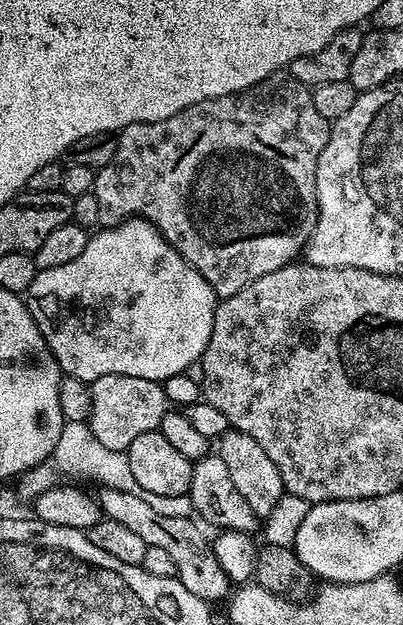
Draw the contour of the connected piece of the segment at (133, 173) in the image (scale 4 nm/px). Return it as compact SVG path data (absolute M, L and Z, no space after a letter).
M284 71L262 79L262 83L250 87L244 93L231 93L229 97L194 103L178 111L178 115L170 115L170 119L128 125L125 129L119 130L116 137L114 159L110 159L110 163L106 163L106 167L102 167L96 175L94 192L98 199L100 225L104 227L121 225L130 217L144 218L184 256L186 263L190 263L200 272L202 279L206 279L206 283L210 283L210 287L216 292L217 298L223 299L234 295L254 279L262 275L270 275L270 271L278 271L284 265L293 264L299 258L296 256L299 253L301 256L308 240L312 238L316 221L320 218L320 208L316 198L318 159L326 147L329 132L330 122L322 119L322 115L318 115L314 107L312 89Z

